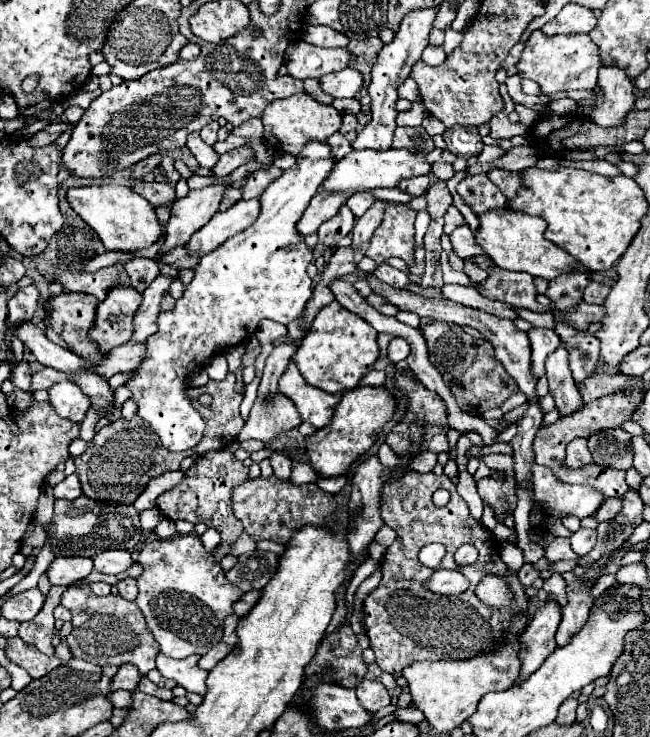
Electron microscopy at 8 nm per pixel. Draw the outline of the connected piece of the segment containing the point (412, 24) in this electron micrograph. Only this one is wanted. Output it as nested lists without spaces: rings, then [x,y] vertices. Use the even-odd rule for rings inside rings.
[[[439,6],[431,8],[431,10],[423,10],[423,12],[409,12],[403,22],[401,22],[401,30],[397,32],[397,36],[385,44],[381,48],[381,52],[377,54],[377,60],[371,68],[371,84],[367,86],[367,92],[371,96],[371,122],[357,134],[355,142],[351,144],[353,150],[389,150],[391,148],[391,140],[393,140],[393,132],[397,128],[395,118],[397,118],[397,110],[395,110],[395,102],[397,102],[397,86],[411,74],[411,66],[415,64],[415,60],[421,58],[423,48],[429,44],[429,32],[433,28],[433,20],[437,14]]]

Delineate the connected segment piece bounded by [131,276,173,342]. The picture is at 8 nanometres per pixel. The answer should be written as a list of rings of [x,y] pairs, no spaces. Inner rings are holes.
[[[157,276],[155,284],[151,284],[151,288],[147,288],[147,292],[143,292],[143,304],[139,308],[139,312],[135,314],[135,332],[133,338],[135,342],[145,342],[151,334],[157,332],[157,318],[161,314],[161,298],[165,294],[169,294],[169,286],[173,282],[173,276]]]

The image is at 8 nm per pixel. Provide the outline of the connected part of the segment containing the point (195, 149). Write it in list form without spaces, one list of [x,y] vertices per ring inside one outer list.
[[[191,132],[191,134],[189,134],[189,138],[187,138],[187,148],[191,150],[191,154],[195,156],[195,160],[197,160],[199,166],[203,166],[203,168],[213,168],[215,162],[219,160],[219,154],[201,140],[199,132]]]

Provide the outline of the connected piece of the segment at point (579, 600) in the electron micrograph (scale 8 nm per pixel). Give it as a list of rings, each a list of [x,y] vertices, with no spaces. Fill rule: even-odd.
[[[613,552],[611,554],[603,554],[597,562],[591,564],[591,568],[587,568],[587,572],[583,576],[575,576],[573,572],[565,572],[562,574],[565,582],[567,582],[567,606],[563,608],[563,620],[559,624],[559,632],[557,632],[557,646],[567,644],[567,640],[579,630],[583,628],[583,624],[587,622],[589,610],[595,604],[595,598],[591,596],[591,588],[595,586],[597,578],[601,578],[605,566],[613,560]]]

